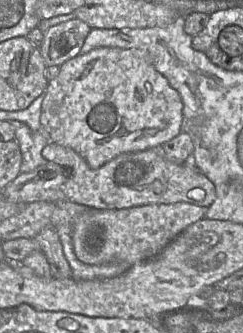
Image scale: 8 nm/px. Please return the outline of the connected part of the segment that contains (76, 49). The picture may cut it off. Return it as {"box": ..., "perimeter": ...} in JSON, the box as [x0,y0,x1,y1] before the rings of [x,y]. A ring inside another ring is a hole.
{"box":[39,18,91,66],"perimeter":[[[78,18],[51,27],[39,47],[47,66],[61,66],[79,55],[91,27]]]}

